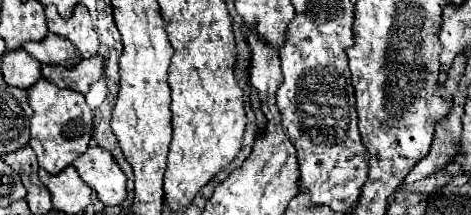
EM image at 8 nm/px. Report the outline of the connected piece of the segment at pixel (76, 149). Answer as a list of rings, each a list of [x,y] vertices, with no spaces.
[[[39,79],[35,85],[31,85],[27,95],[33,109],[29,145],[35,149],[39,167],[53,175],[61,173],[67,165],[71,165],[79,155],[87,151],[93,129],[93,111],[85,103],[83,95],[71,89],[59,89],[47,79]]]

